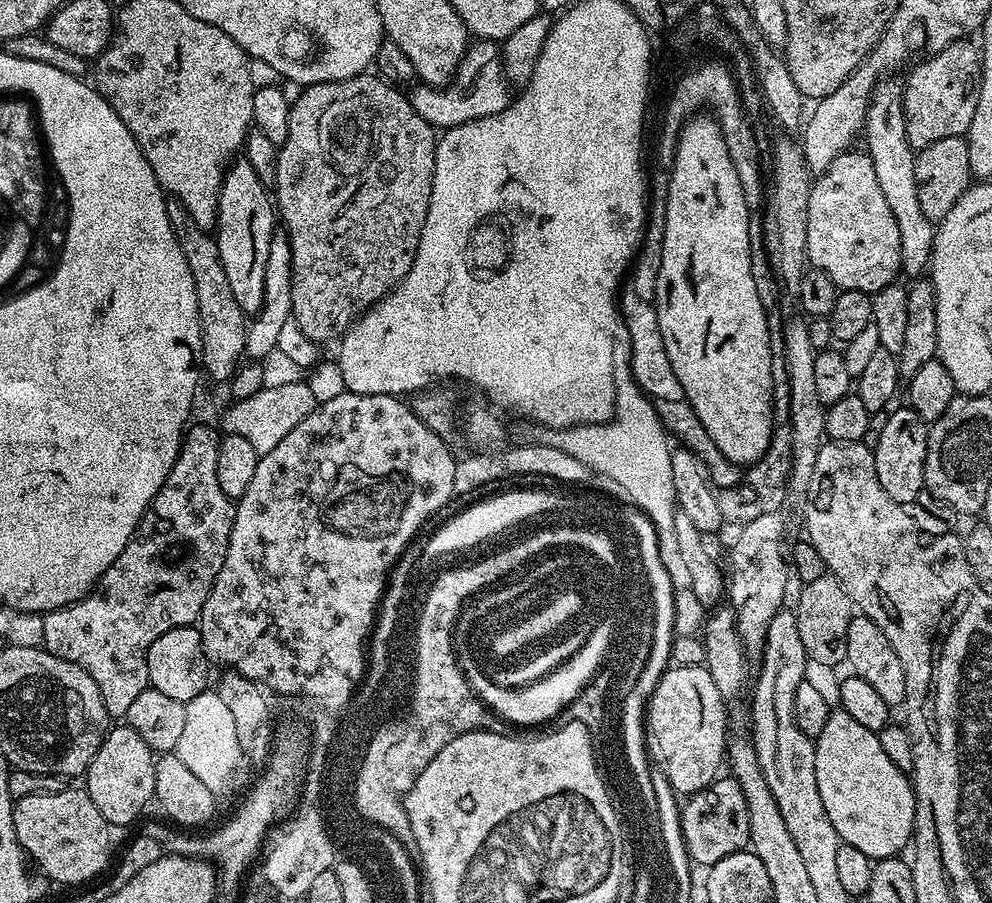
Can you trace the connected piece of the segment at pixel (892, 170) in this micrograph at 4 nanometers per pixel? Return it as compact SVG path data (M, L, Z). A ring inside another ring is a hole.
M892 78L877 83L872 91L872 100L868 103L862 140L865 140L868 157L874 162L874 174L878 174L878 186L882 186L882 195L898 222L898 242L902 250L900 271L908 278L920 278L929 271L932 263L932 247L936 241L937 225L926 214L922 214L922 205L918 203L918 182L916 181L916 158L912 143L906 134L904 118L904 93L901 85Z

